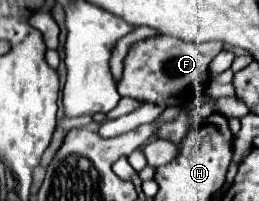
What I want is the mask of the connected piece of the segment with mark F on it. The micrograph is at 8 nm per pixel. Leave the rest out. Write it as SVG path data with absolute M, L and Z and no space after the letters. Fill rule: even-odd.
M155 35L143 41L137 41L129 47L127 57L123 59L123 79L119 81L119 95L133 97L143 103L155 103L159 107L185 105L205 93L209 83L209 63L223 49L223 43L187 43L175 37Z

